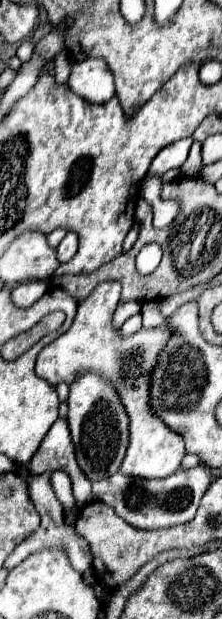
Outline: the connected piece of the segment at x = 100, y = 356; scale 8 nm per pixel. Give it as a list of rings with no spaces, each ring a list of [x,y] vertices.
[[[105,281],[97,285],[95,291],[85,301],[79,303],[77,317],[71,329],[41,349],[35,363],[35,373],[53,387],[61,381],[71,383],[89,369],[99,371],[103,377],[111,379],[131,419],[129,449],[127,457],[123,459],[121,473],[143,479],[169,477],[181,467],[185,447],[183,439],[175,431],[169,431],[169,427],[161,419],[157,419],[157,415],[153,415],[153,411],[149,409],[149,385],[147,385],[151,369],[155,365],[155,357],[169,339],[169,327],[163,325],[157,329],[141,329],[139,333],[127,339],[119,337],[117,329],[113,329],[111,325],[119,295],[121,295],[119,281]]]

